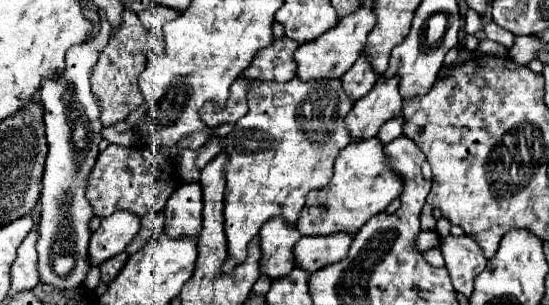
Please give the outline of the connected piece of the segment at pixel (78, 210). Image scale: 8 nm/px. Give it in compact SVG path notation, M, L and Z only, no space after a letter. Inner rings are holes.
M102 19L102 25L100 25L100 31L98 31L96 37L92 37L84 45L76 45L68 51L68 63L66 63L66 69L64 69L60 81L46 79L46 81L42 81L42 89L40 89L42 103L44 103L48 157L46 157L44 177L42 177L44 189L42 189L42 197L40 197L42 223L40 223L40 237L38 237L38 245L36 245L36 249L38 249L38 273L40 273L42 283L50 283L50 285L56 285L60 289L78 287L84 281L88 269L90 269L86 253L88 253L88 241L90 241L90 235L92 235L90 227L88 227L88 223L92 219L92 209L90 209L90 203L84 199L84 191L86 191L86 175L90 175L90 169L94 167L94 161L98 157L98 143L102 141L102 135L100 135L100 129L102 129L102 125L100 125L100 107L98 107L98 101L94 97L92 89L90 89L90 75L92 75L92 67L98 61L100 51L108 43L108 37L110 37L110 23L106 19ZM58 239L66 241L66 249L74 257L74 269L66 277L60 277L54 271L50 271L52 269L52 257L54 257L54 243Z

